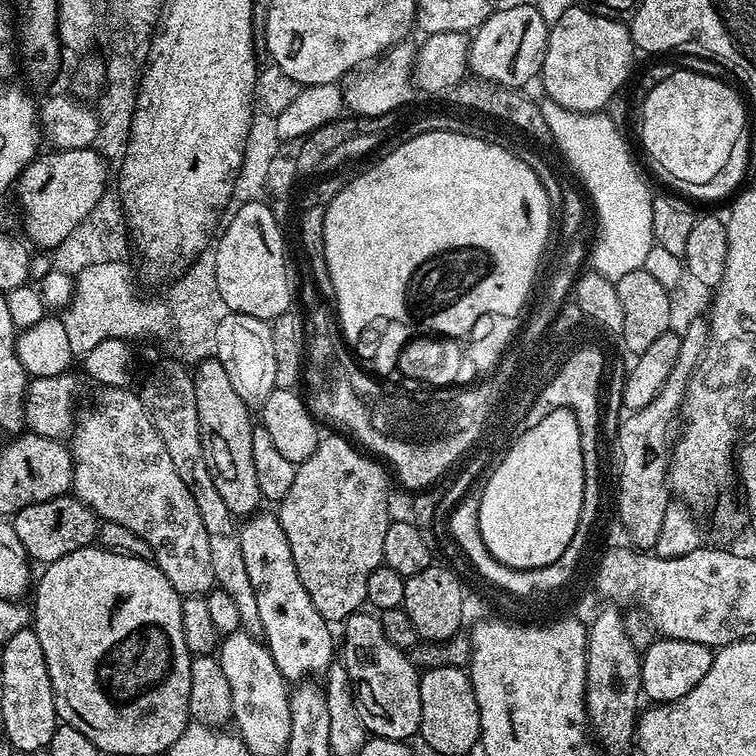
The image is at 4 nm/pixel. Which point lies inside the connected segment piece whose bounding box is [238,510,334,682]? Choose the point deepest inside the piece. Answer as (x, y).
(298, 638)

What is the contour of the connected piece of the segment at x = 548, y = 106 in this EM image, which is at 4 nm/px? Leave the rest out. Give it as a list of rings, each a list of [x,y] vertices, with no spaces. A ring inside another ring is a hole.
[[[550,99],[540,104],[540,110],[559,154],[568,159],[591,207],[596,207],[597,240],[592,248],[591,271],[617,280],[630,270],[642,268],[654,246],[650,215],[653,193],[640,177],[621,129],[603,111],[571,112]]]

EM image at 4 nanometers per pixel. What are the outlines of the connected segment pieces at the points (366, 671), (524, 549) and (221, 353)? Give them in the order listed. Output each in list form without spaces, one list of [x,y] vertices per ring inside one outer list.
[[[368,610],[355,612],[354,615],[343,621],[342,628],[344,628],[342,663],[352,683],[352,692],[356,695],[358,714],[362,718],[365,729],[371,735],[373,732],[374,735],[381,736],[384,742],[411,741],[411,736],[415,737],[419,733],[422,722],[421,673],[408,661],[408,653],[405,649],[394,646],[394,642],[390,642],[384,637],[379,615]]]
[[[565,408],[554,410],[547,418],[542,418],[541,424],[533,426],[532,432],[527,432],[524,440],[519,440],[516,448],[510,449],[510,454],[498,461],[492,477],[483,481],[478,526],[486,548],[498,562],[520,569],[546,566],[554,562],[569,546],[570,538],[574,538],[584,501],[580,495],[583,454],[576,426]]]
[[[229,311],[218,326],[214,356],[220,360],[235,393],[246,405],[264,404],[266,398],[270,398],[272,391],[277,388],[274,378],[274,338],[269,321],[250,318],[250,314]]]

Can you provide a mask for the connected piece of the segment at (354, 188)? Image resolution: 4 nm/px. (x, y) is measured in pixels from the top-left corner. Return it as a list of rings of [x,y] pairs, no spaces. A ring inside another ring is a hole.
[[[456,132],[422,133],[409,141],[397,143],[395,147],[389,156],[382,157],[376,165],[372,164],[353,177],[337,197],[330,201],[324,214],[324,253],[326,266],[330,270],[330,282],[335,296],[334,312],[338,317],[340,331],[349,349],[376,374],[392,374],[397,371],[397,348],[400,348],[405,334],[442,337],[448,332],[464,332],[464,328],[468,328],[468,324],[472,324],[480,312],[519,317],[532,292],[532,283],[536,280],[536,271],[540,268],[540,259],[544,256],[552,225],[554,228],[550,200],[542,184],[530,166],[520,161],[510,150],[492,145],[482,138]]]

